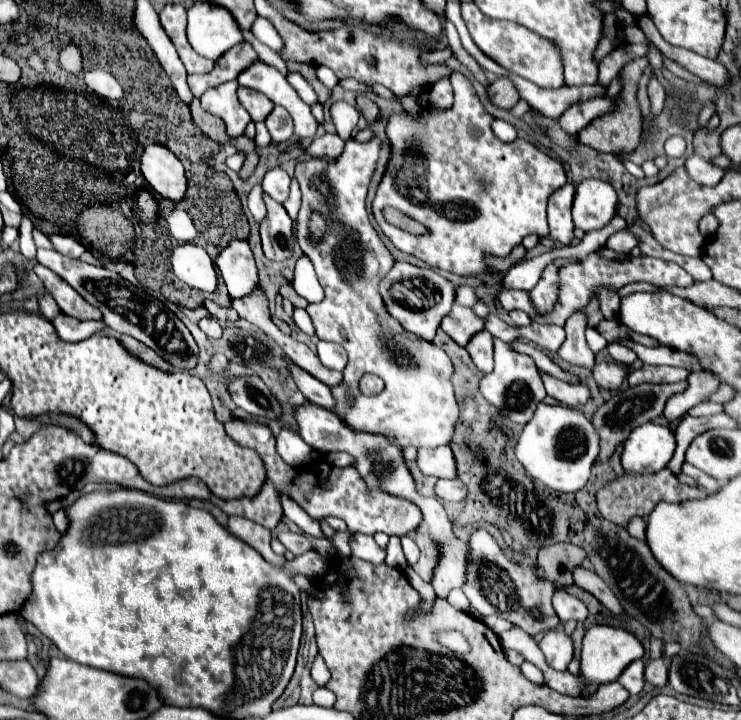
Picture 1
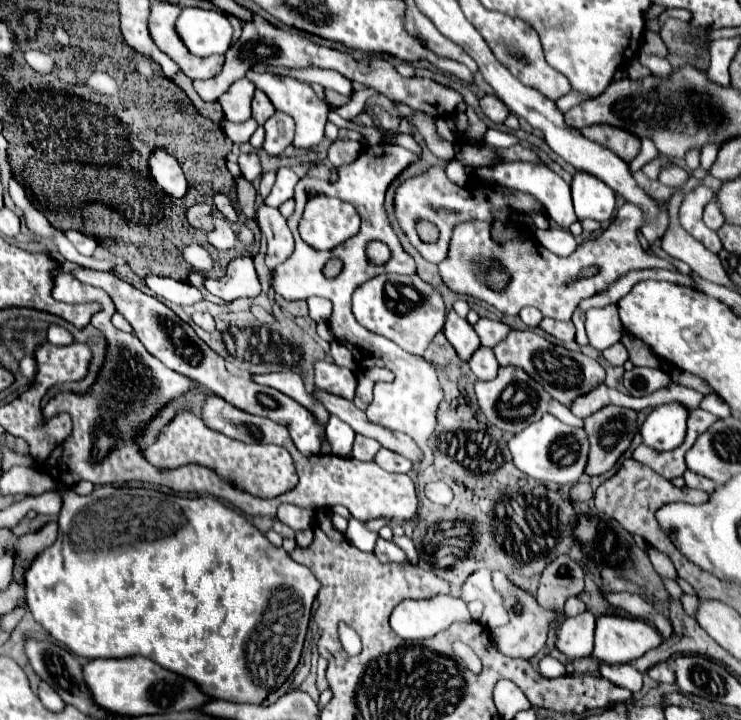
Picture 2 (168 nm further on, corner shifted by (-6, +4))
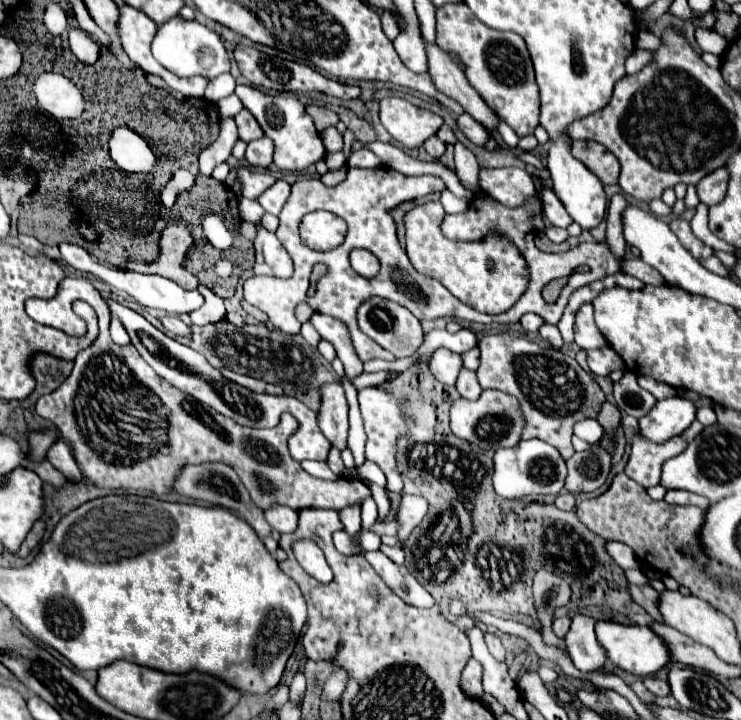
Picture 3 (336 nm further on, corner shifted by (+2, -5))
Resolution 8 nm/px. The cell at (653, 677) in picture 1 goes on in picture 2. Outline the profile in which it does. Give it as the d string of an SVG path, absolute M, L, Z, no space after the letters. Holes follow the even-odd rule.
M660 662L660 664L652 666L652 668L648 670L648 676L650 676L652 680L658 680L658 682L668 682L668 684L674 682L674 670L672 670L666 662Z

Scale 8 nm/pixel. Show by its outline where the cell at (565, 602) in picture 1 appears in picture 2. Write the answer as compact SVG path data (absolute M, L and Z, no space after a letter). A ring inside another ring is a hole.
M578 596L568 598L566 604L564 604L564 612L566 612L566 616L576 616L576 614L582 614L584 610L586 610L586 604L584 604Z

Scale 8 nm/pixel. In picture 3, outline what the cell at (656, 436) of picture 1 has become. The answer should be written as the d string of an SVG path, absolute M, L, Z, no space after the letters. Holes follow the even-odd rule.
M668 397L654 405L654 409L642 417L640 431L652 441L668 441L680 435L696 419L696 405L684 397Z

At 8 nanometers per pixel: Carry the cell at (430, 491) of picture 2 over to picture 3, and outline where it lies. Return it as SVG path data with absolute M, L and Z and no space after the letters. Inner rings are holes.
M402 494L398 511L396 511L396 523L398 523L398 541L400 545L408 539L410 531L420 525L422 517L428 511L428 503L420 495Z

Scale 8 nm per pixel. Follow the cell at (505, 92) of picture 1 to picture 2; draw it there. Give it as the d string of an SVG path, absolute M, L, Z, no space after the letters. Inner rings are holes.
M484 94L482 100L480 100L480 108L496 124L504 122L506 116L510 114L510 110L506 108L506 104L502 100L498 100L498 96L494 96L494 94Z

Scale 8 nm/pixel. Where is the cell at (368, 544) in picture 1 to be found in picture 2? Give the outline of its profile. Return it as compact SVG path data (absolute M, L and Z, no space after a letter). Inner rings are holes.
M378 538L376 546L374 546L374 554L376 554L376 558L380 562L406 562L404 550L396 542L392 542L392 540Z

